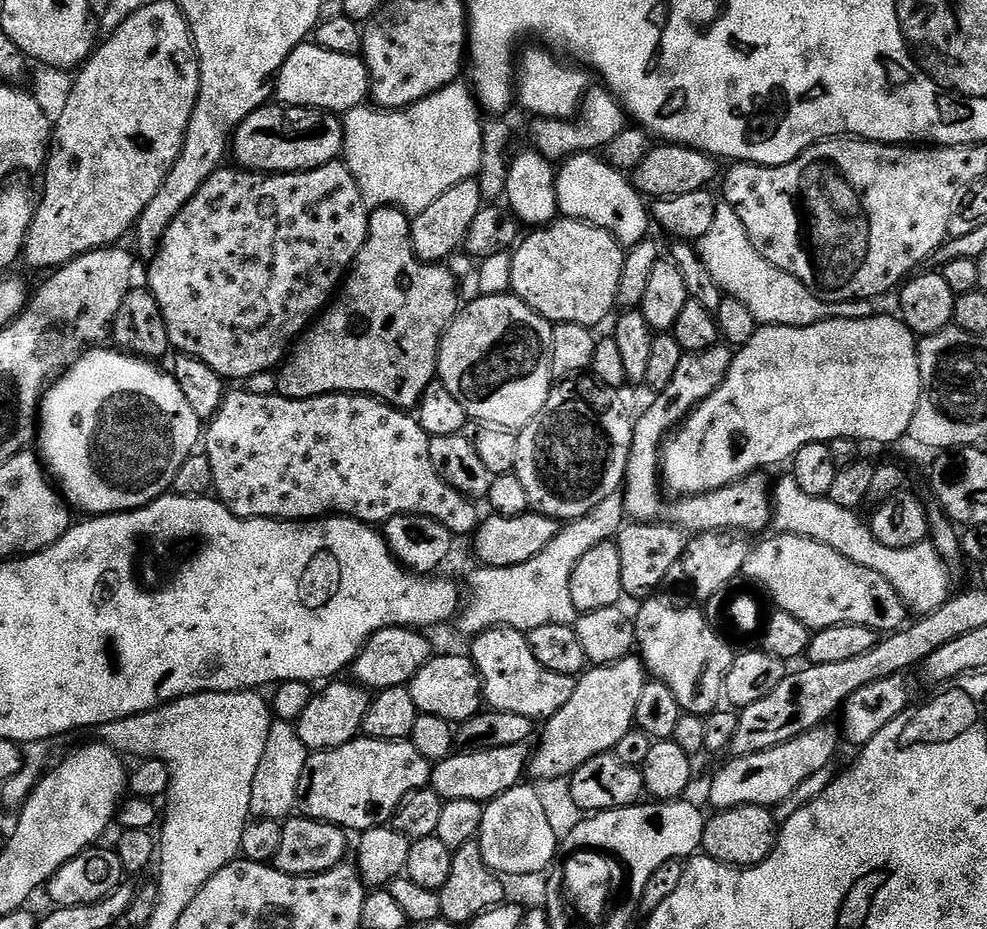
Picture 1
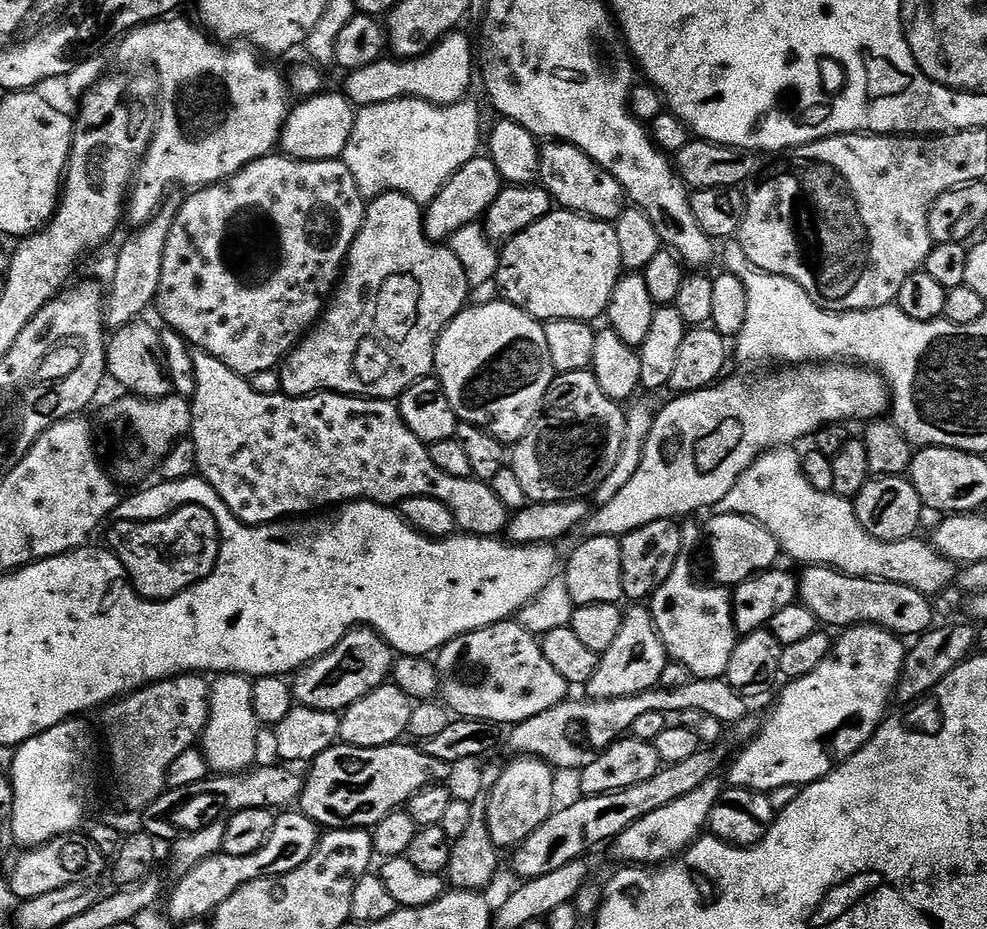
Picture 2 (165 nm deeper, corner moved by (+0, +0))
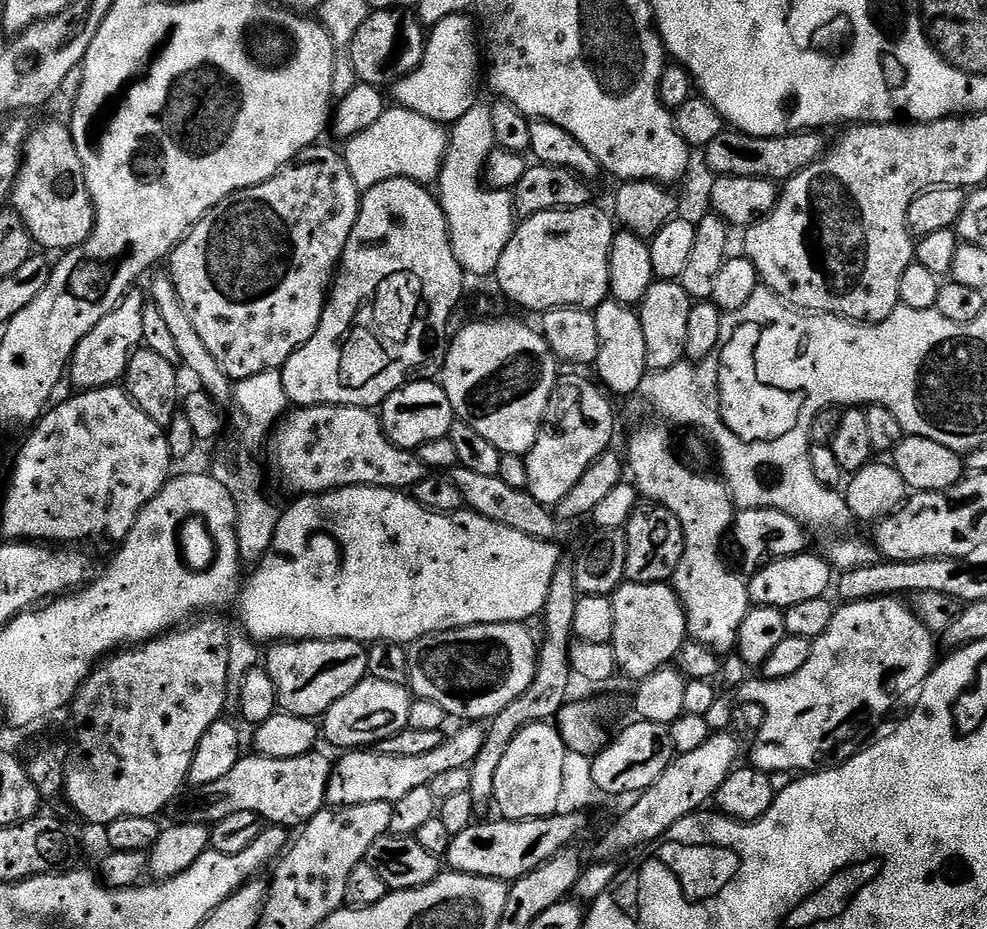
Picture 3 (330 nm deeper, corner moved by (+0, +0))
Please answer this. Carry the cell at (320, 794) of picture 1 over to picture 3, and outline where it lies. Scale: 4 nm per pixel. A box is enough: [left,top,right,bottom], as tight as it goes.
[327,722,486,808]

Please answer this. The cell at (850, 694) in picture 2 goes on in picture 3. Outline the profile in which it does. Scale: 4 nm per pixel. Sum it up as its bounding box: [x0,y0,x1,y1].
[740,596,937,774]

